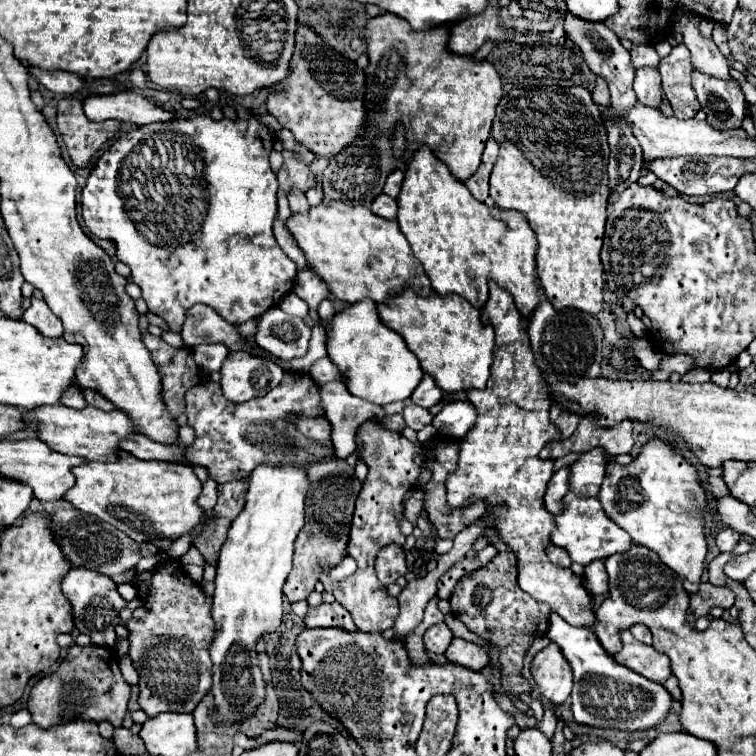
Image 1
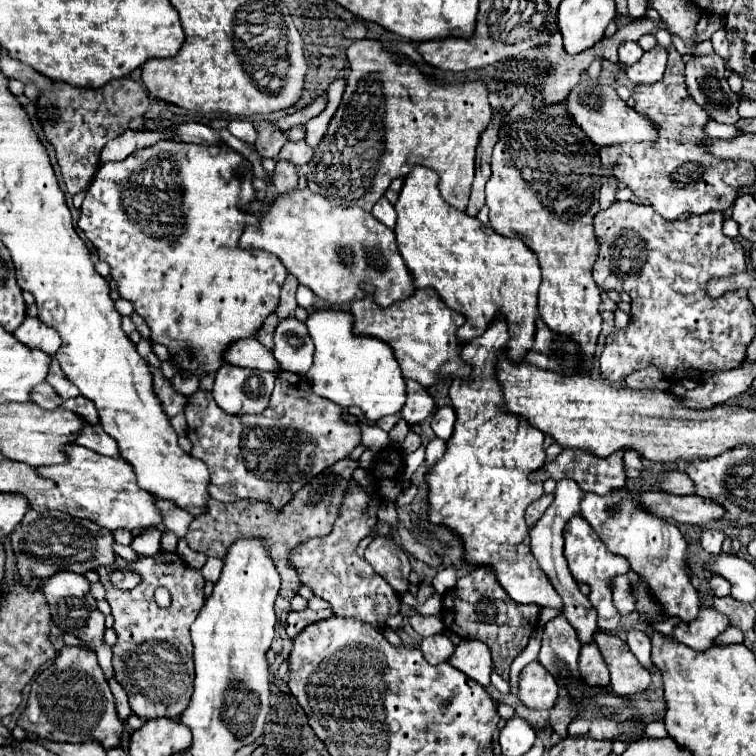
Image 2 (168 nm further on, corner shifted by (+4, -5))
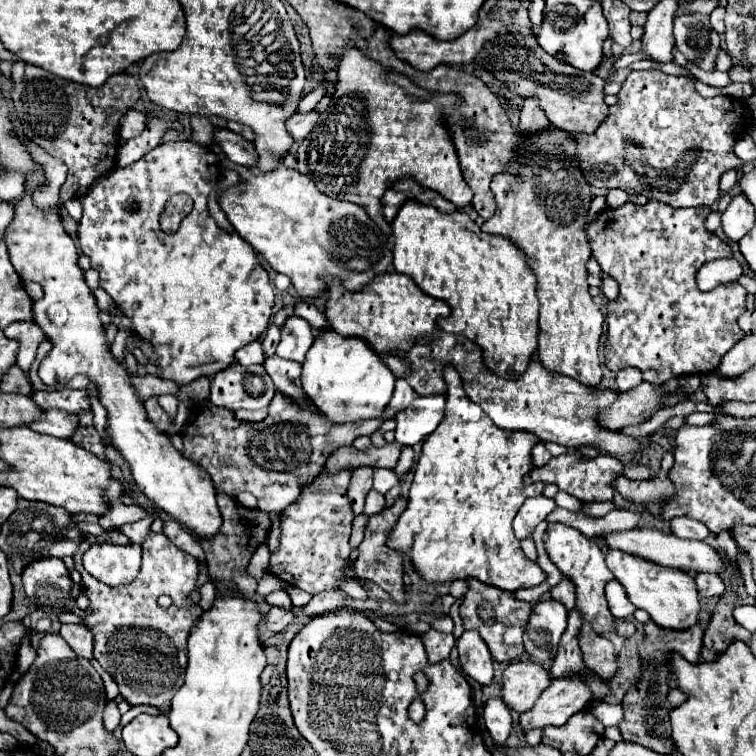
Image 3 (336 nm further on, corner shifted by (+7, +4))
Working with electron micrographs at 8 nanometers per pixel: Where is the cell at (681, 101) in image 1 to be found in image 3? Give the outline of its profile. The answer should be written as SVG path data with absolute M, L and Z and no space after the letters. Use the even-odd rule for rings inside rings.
M639 70L639 72L631 72L625 80L625 84L621 86L619 94L617 94L619 102L615 106L609 108L609 116L601 122L601 126L597 128L595 134L577 134L577 150L575 150L575 156L577 156L577 164L579 164L579 170L583 172L585 180L595 186L595 188L621 188L625 190L627 194L645 194L647 198L653 198L657 202L663 202L663 204L669 204L671 208L691 208L691 206L713 206L719 198L719 178L725 170L729 168L741 168L741 158L735 156L733 152L733 146L737 142L737 138L741 134L747 134L749 132L749 126L753 124L753 118L751 118L751 112L747 110L747 104L743 100L737 100L737 98L731 98L731 96L715 96L715 98L703 98L693 82L689 78L675 78L675 76L667 76L663 74L661 70Z

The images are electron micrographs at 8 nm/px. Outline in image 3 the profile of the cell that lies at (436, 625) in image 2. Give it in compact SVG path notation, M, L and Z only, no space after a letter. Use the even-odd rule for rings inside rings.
M399 496L395 500L393 506L385 508L383 512L379 514L373 514L365 526L365 538L363 542L359 544L359 556L355 560L355 574L361 578L361 580L371 580L375 582L377 586L381 586L385 592L391 594L391 598L397 602L397 604L403 604L405 602L405 592L403 592L403 558L399 552L393 552L385 542L387 542L387 534L391 532L393 524L397 522L397 518L401 516L401 512L407 508L407 500L403 496Z

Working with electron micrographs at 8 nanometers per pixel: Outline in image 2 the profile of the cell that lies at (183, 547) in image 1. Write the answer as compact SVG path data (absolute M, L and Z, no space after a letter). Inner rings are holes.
M172 509L172 511L162 511L162 513L164 513L164 525L166 525L166 529L172 531L172 533L176 533L178 539L182 539L188 533L188 525L194 519L194 515L192 513L188 515L186 509L184 511L182 509Z

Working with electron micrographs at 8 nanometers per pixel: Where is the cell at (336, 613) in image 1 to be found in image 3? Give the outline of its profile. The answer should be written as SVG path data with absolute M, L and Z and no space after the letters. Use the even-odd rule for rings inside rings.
M271 608L271 610L267 612L267 616L265 616L265 626L267 626L267 628L273 632L273 634L277 634L277 632L285 630L285 626L287 626L291 620L293 620L291 610Z

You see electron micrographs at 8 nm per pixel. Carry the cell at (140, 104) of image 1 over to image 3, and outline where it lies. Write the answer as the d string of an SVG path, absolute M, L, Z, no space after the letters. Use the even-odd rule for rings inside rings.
M217 128L217 130L215 130L215 140L217 140L219 146L225 150L225 154L227 154L227 158L229 158L231 162L235 162L235 164L239 164L239 166L247 166L247 168L251 168L251 166L257 164L257 158L259 158L259 156L257 156L255 146L253 146L253 142L245 140L243 136L233 134L233 132L229 132L227 128L225 128L225 130Z

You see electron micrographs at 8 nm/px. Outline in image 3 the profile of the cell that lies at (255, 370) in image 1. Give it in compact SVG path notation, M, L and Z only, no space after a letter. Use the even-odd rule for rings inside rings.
M233 362L211 380L209 400L225 410L267 408L275 396L275 384L263 366L241 366Z

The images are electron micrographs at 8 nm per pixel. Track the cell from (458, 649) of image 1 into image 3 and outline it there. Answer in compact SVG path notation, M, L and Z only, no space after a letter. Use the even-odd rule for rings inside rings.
M465 630L463 636L457 640L457 650L463 670L479 684L489 686L493 682L493 658L479 632Z

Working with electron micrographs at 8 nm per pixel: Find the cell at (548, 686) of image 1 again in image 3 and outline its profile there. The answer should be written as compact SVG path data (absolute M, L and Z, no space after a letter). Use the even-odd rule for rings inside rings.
M519 660L509 664L503 672L501 698L511 710L525 712L549 684L551 676L543 666L529 660Z

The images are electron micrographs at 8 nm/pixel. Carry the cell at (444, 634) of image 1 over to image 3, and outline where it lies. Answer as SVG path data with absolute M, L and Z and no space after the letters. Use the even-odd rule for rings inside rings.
M433 628L429 632L425 632L421 636L421 640L425 644L429 664L437 664L437 662L449 658L451 648L455 646L453 634L445 634L445 632L439 632L439 630L433 630Z

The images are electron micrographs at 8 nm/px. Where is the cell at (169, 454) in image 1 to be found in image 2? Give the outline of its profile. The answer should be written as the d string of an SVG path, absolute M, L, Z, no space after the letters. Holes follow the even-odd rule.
M92 425L92 429L84 429L84 433L80 433L80 441L76 441L78 445L84 445L100 455L110 455L110 457L120 457L120 449L118 443L102 429L102 425Z

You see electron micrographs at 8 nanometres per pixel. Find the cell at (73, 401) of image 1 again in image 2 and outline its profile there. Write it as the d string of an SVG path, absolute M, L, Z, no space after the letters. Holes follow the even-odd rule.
M44 383L44 385L38 385L36 387L36 393L32 393L32 401L38 403L42 409L54 411L54 409L60 407L62 397L54 391L54 387L50 387L48 383Z

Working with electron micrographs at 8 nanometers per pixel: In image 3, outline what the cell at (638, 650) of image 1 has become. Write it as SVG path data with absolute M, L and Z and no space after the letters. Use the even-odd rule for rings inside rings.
M583 622L581 630L579 630L579 648L581 648L583 662L589 672L593 672L595 676L599 676L603 680L609 680L615 674L615 670L617 670L615 648L607 638L597 636L593 632L591 624Z

